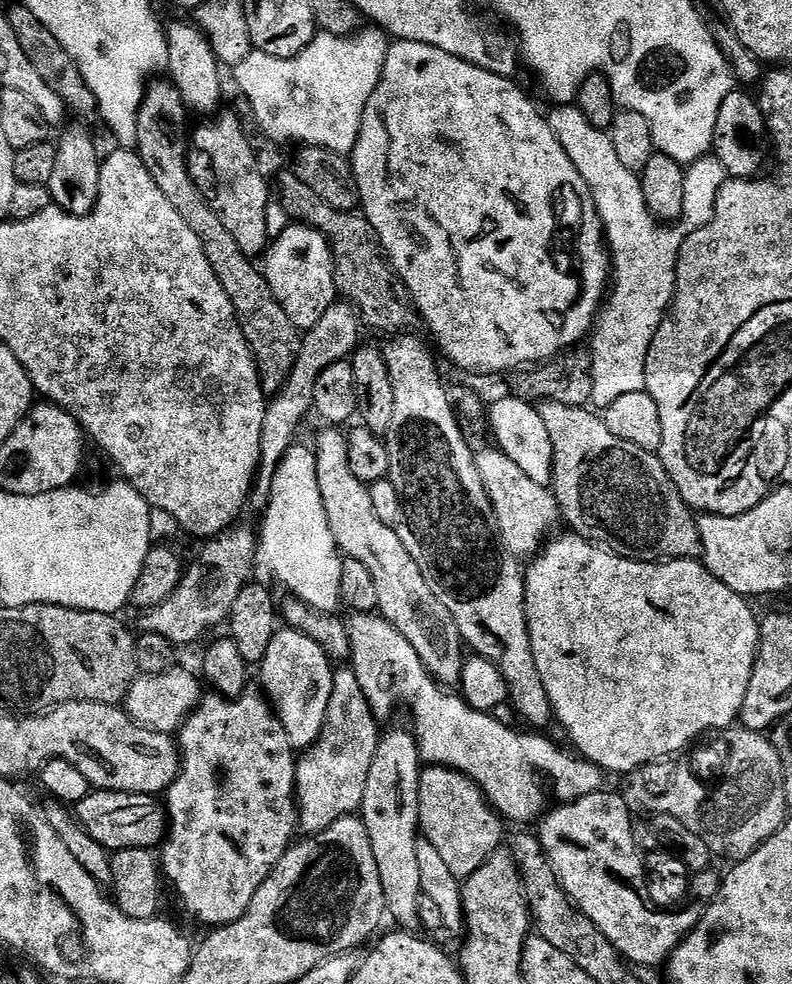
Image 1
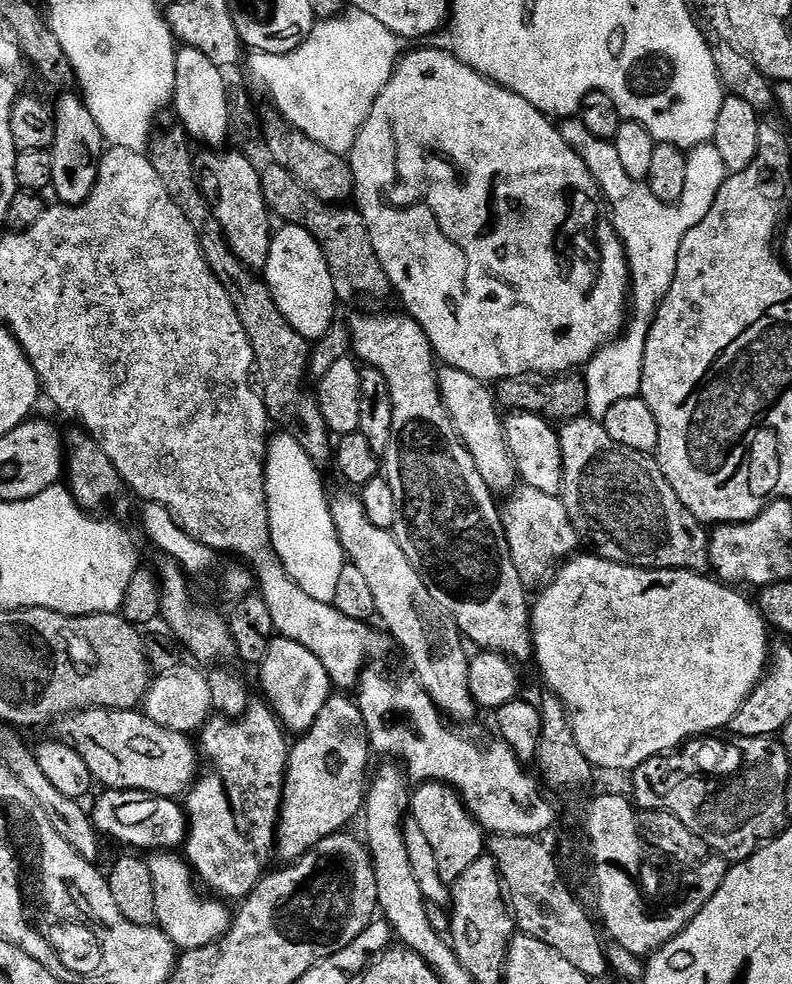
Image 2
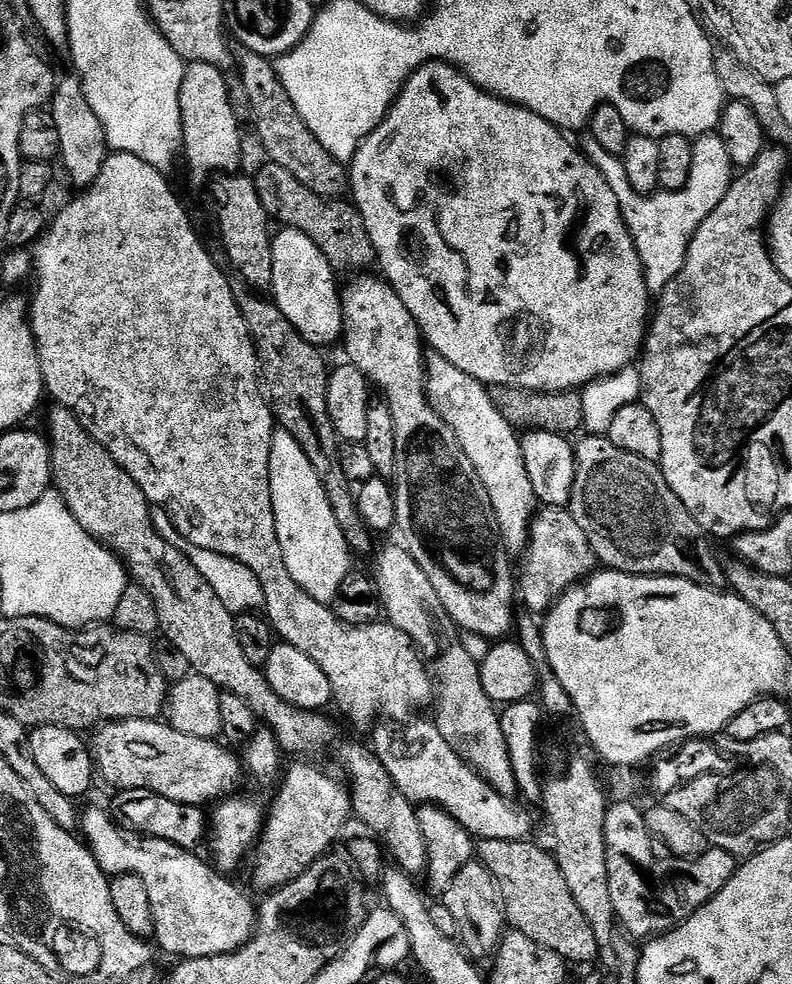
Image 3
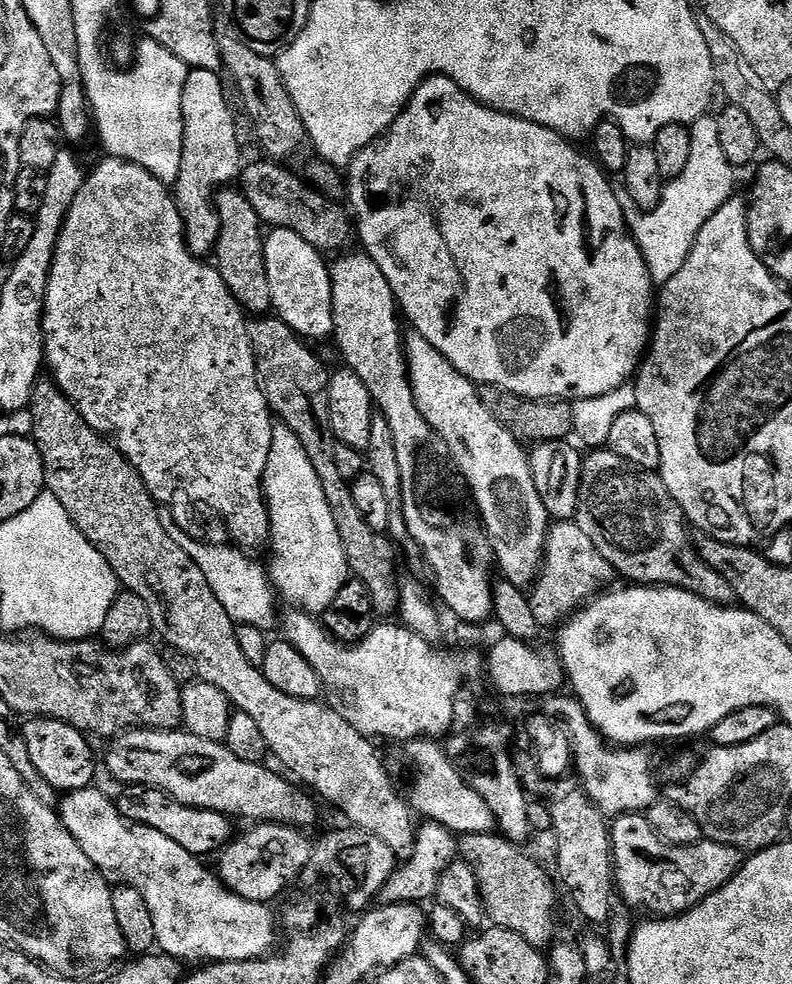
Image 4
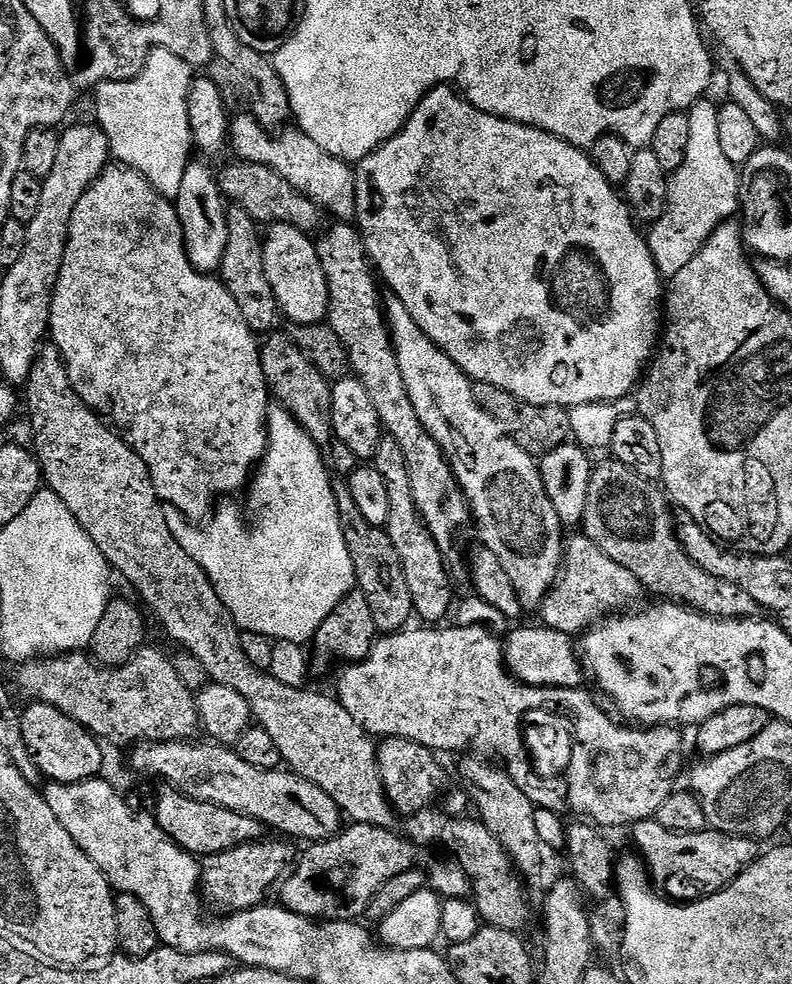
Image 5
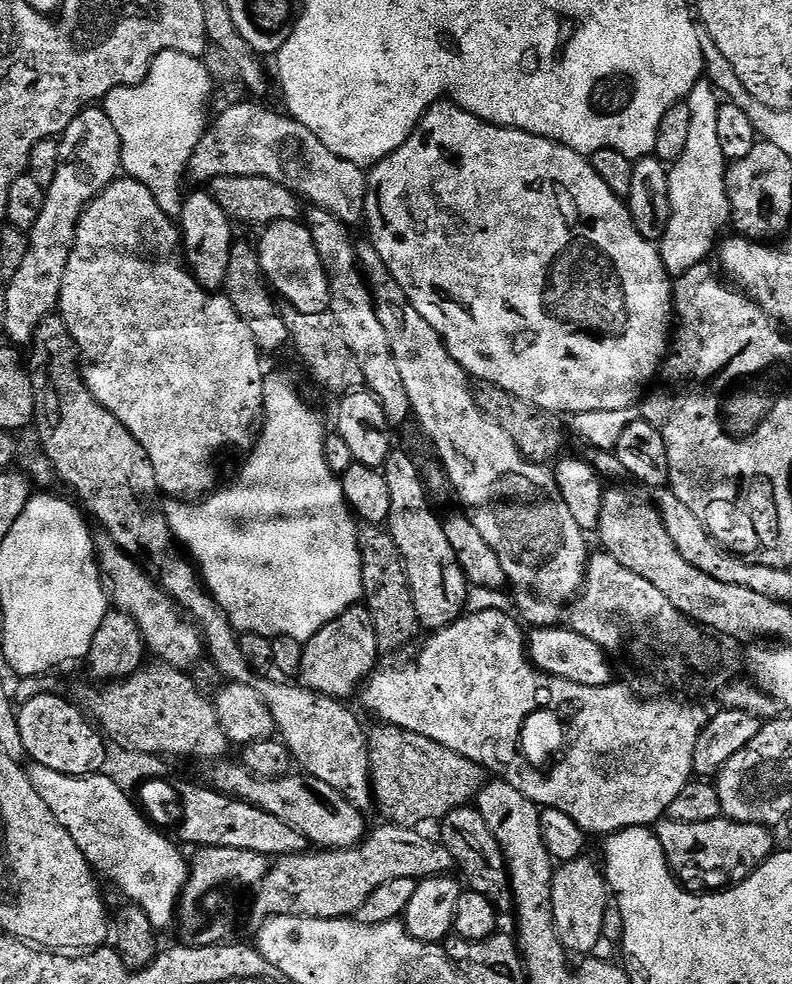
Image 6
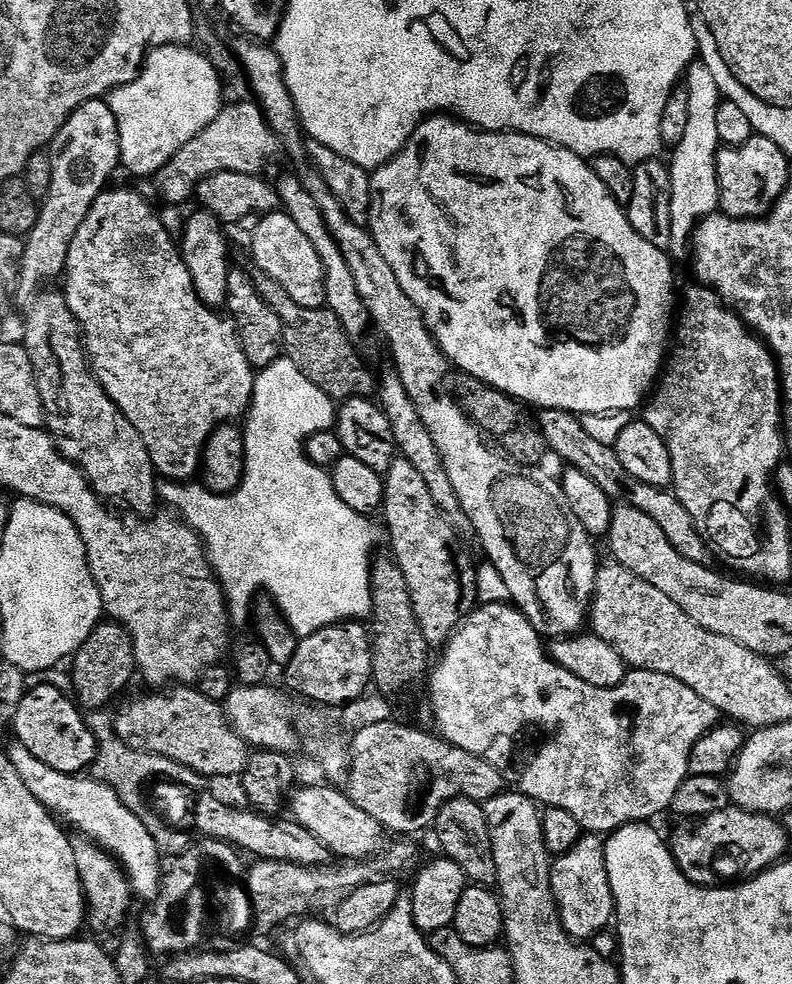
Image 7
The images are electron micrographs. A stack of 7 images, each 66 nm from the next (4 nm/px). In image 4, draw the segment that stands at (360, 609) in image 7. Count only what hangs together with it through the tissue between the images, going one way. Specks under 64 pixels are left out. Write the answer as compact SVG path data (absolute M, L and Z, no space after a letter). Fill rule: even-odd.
M283 426L272 430L264 495L268 502L268 516L272 519L272 576L281 594L296 604L292 606L309 614L327 612L338 590L342 590L345 580L349 579L348 559L338 526L334 526L334 514L330 514L330 502L326 500L322 482L318 480L302 442ZM200 540L183 541L186 554L198 562L202 574L206 574L206 582L210 582L210 590L214 590L214 598L222 602L226 614L238 626L258 626L272 630L276 624L276 596L272 593L272 584L264 573L264 568L256 560L251 560L247 551L241 550L231 543L203 544Z

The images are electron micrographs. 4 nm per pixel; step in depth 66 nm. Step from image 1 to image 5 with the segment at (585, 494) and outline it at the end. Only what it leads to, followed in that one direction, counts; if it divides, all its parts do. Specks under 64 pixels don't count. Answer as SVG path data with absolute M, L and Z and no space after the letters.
M608 458L605 464L593 467L582 532L602 554L610 554L618 566L626 566L645 593L653 592L661 601L683 604L719 620L746 620L757 615L754 598L746 590L714 578L714 574L706 574L702 566L690 562L690 554L682 550L676 537L674 512L663 487L642 478L620 460Z

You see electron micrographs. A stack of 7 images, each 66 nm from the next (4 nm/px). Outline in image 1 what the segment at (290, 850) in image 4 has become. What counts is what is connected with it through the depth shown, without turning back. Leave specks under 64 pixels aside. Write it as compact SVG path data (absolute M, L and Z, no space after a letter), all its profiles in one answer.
M337 667L332 677L334 690L330 694L330 706L326 706L322 734L296 761L298 828L304 834L321 832L334 826L338 818L359 813L362 794L366 794L366 777L382 735L351 667Z

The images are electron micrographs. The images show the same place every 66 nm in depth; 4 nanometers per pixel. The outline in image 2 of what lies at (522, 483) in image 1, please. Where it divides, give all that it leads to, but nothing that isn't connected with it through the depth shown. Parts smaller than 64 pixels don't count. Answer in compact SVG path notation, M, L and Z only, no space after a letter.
M520 486L508 498L505 504L503 501L501 511L501 527L508 539L508 557L514 562L525 589L539 589L579 549L576 547L582 544L582 537L570 522L570 514L566 514L566 506L560 496Z

